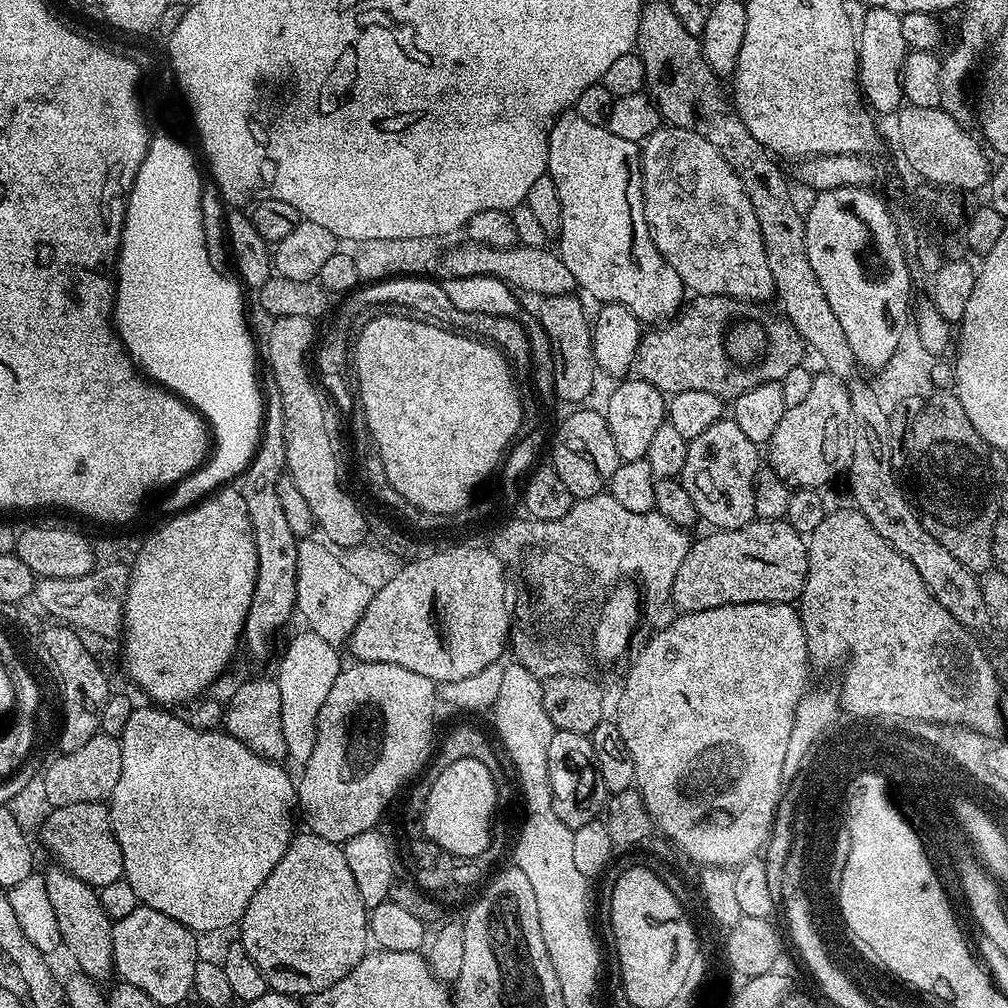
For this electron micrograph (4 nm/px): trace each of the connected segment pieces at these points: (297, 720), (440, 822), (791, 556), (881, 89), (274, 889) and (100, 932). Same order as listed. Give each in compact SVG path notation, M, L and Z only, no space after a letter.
M301 630L288 644L284 657L280 660L280 673L274 676L278 690L282 694L282 738L286 738L287 759L303 762L312 753L316 741L318 714L334 678L342 671L337 645L318 638L318 634Z
M465 754L431 777L430 794L424 807L425 837L459 856L477 856L493 843L492 815L496 812L497 777Z
M759 518L751 520L746 526L738 530L719 530L709 531L709 536L704 536L700 541L689 543L686 558L682 558L682 566L678 566L678 574L674 577L674 586L672 587L671 607L677 613L697 612L698 610L710 610L718 606L730 606L731 604L792 604L799 601L802 590L806 586L808 577L808 545L805 537L794 526L789 524L787 519L782 520L761 520Z
M871 7L864 13L866 13L865 16L858 20L856 78L860 85L863 99L877 113L880 111L892 114L902 104L900 71L904 69L904 59L906 59L910 51L906 38L902 38L901 15L895 13L894 10Z
M301 832L301 836L300 833L293 835L282 862L278 862L270 878L258 886L258 894L250 898L250 906L246 906L246 914L238 925L238 940L244 945L246 954L258 962L258 970L262 970L271 991L311 998L334 986L338 978L346 978L346 974L350 974L350 970L354 970L354 966L358 966L360 959L369 951L370 910L362 902L362 894L358 894L343 847L326 838L318 838L318 834L313 832Z
M52 866L49 872L43 873L46 882L46 892L50 894L50 903L54 914L58 917L58 930L60 931L61 945L72 955L75 967L85 976L97 982L114 972L112 955L114 954L114 938L112 937L112 925L114 921L108 917L106 910L102 910L100 893L91 888L82 878L74 878L74 874L67 872L65 868Z

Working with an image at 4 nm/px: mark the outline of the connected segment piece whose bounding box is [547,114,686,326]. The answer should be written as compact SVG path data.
M565 114L558 117L550 130L547 175L552 177L554 186L558 190L558 202L562 210L562 222L560 223L560 235L558 237L558 243L560 243L558 255L562 258L562 262L566 262L566 270L570 270L570 274L574 274L577 285L581 289L584 287L601 305L621 304L637 317L641 325L660 326L671 320L680 311L686 300L686 289L682 278L678 278L674 266L670 266L670 262L666 262L666 258L662 258L658 246L654 246L652 241L652 235L648 229L646 214L644 213L644 173L640 171L641 159L642 148L640 144L626 142L626 138L618 138L618 134L610 134L607 126L593 126L593 124L584 121L583 118L578 118L575 114Z

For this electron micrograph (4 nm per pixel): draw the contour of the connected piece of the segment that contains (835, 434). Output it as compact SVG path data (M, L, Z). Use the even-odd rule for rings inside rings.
M826 370L819 374L813 375L812 385L810 386L810 394L798 406L787 408L782 414L782 422L778 422L778 430L774 430L774 434L769 438L766 445L767 463L776 471L778 478L782 478L788 483L789 488L795 490L797 488L815 488L823 489L823 484L828 484L836 475L843 473L848 467L850 458L852 457L852 411L850 410L850 394L848 393L848 385L843 384L838 378L834 378Z

